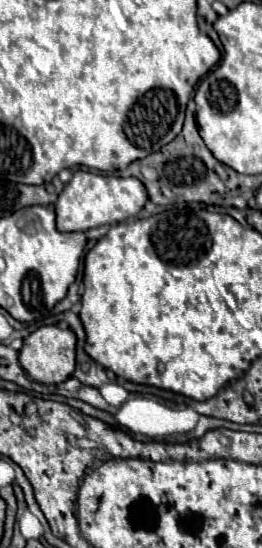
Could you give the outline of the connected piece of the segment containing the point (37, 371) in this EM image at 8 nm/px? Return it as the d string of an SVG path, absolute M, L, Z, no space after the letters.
M43 325L43 327L35 329L31 335L27 335L23 339L23 347L19 349L19 363L33 381L53 383L53 385L65 381L67 377L73 375L73 369L75 369L75 333L71 329L61 329L57 325Z

